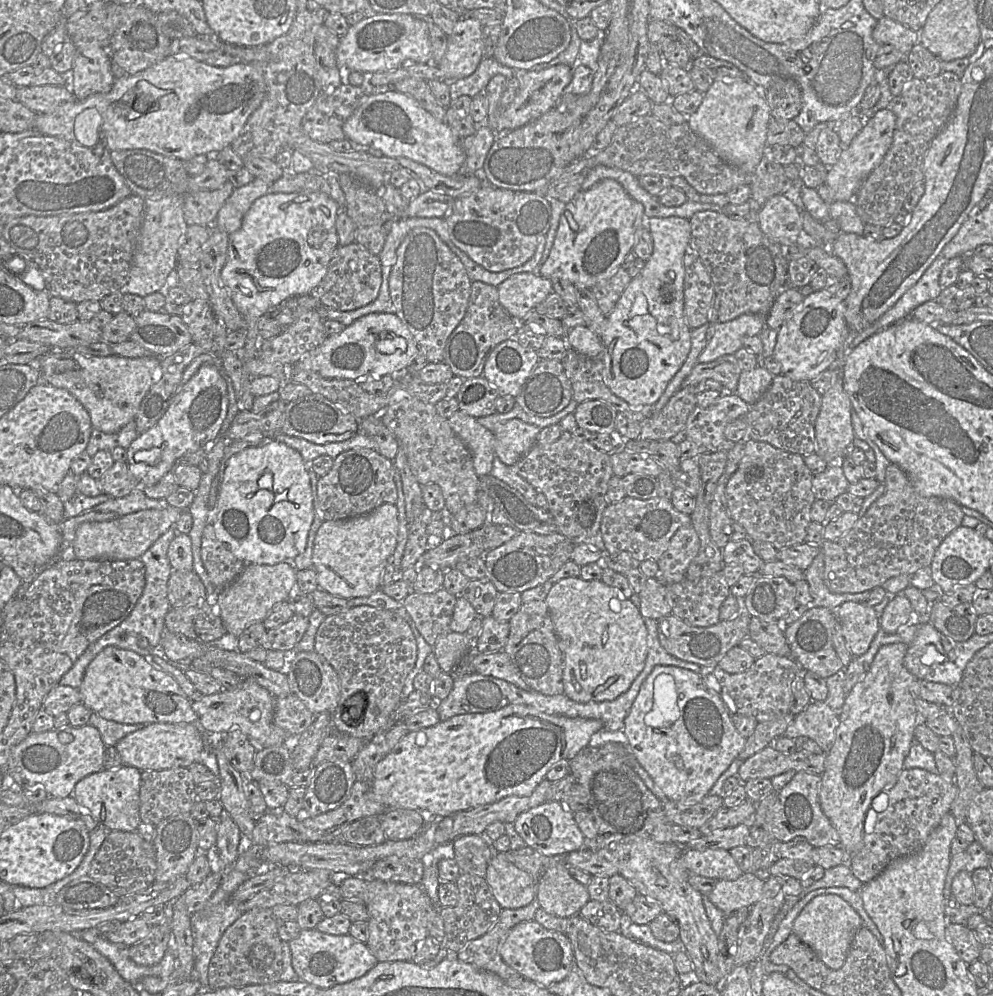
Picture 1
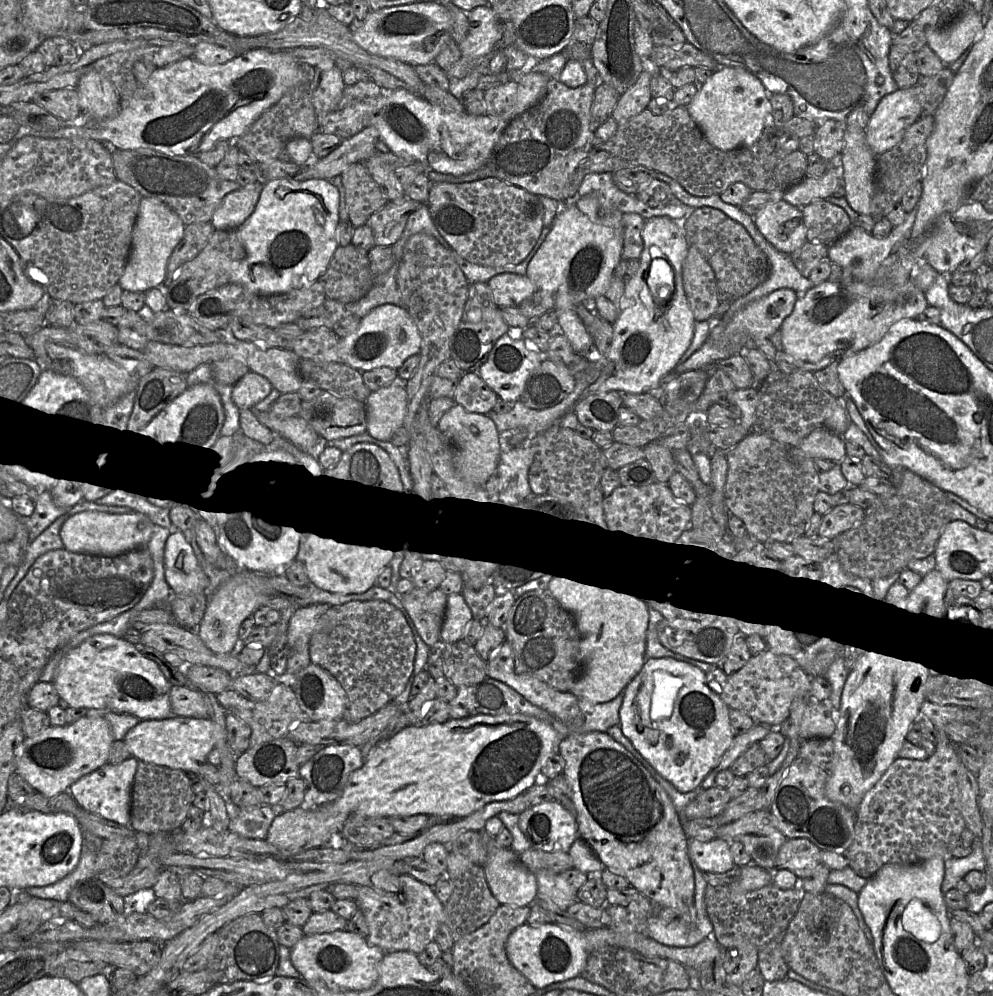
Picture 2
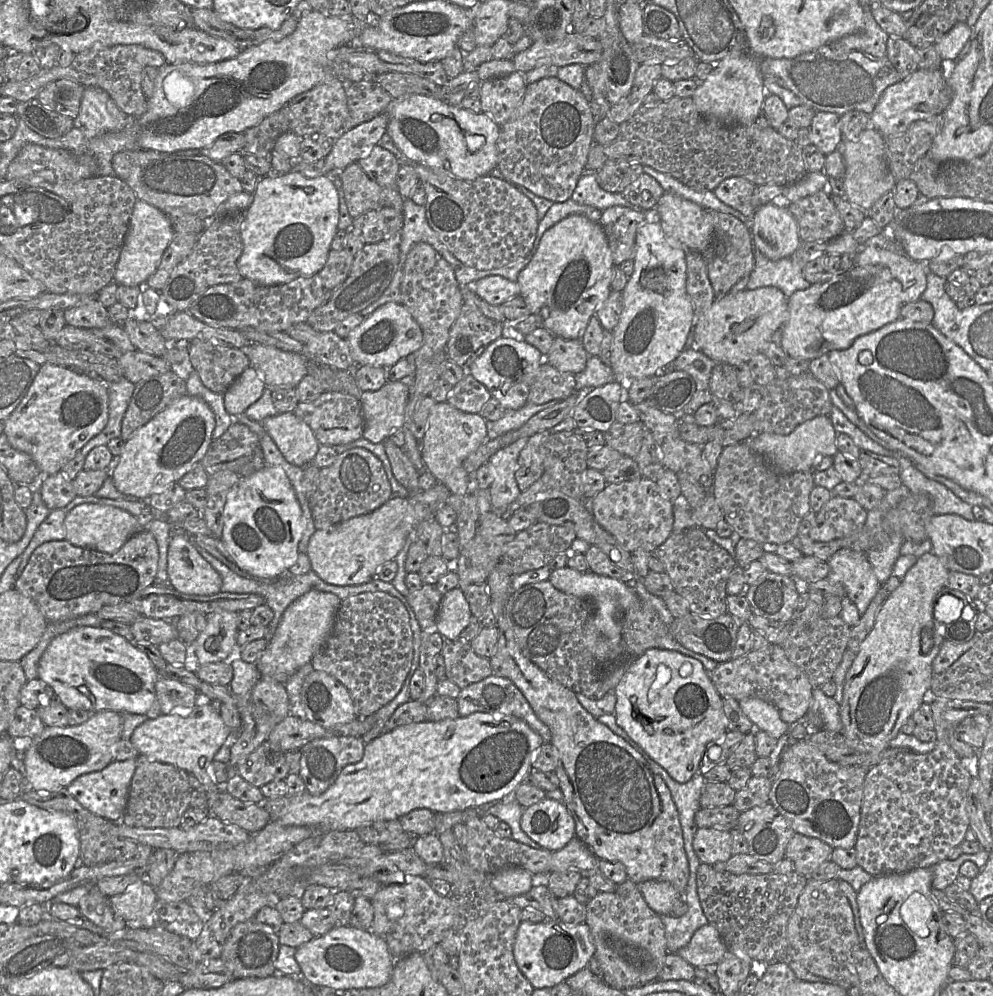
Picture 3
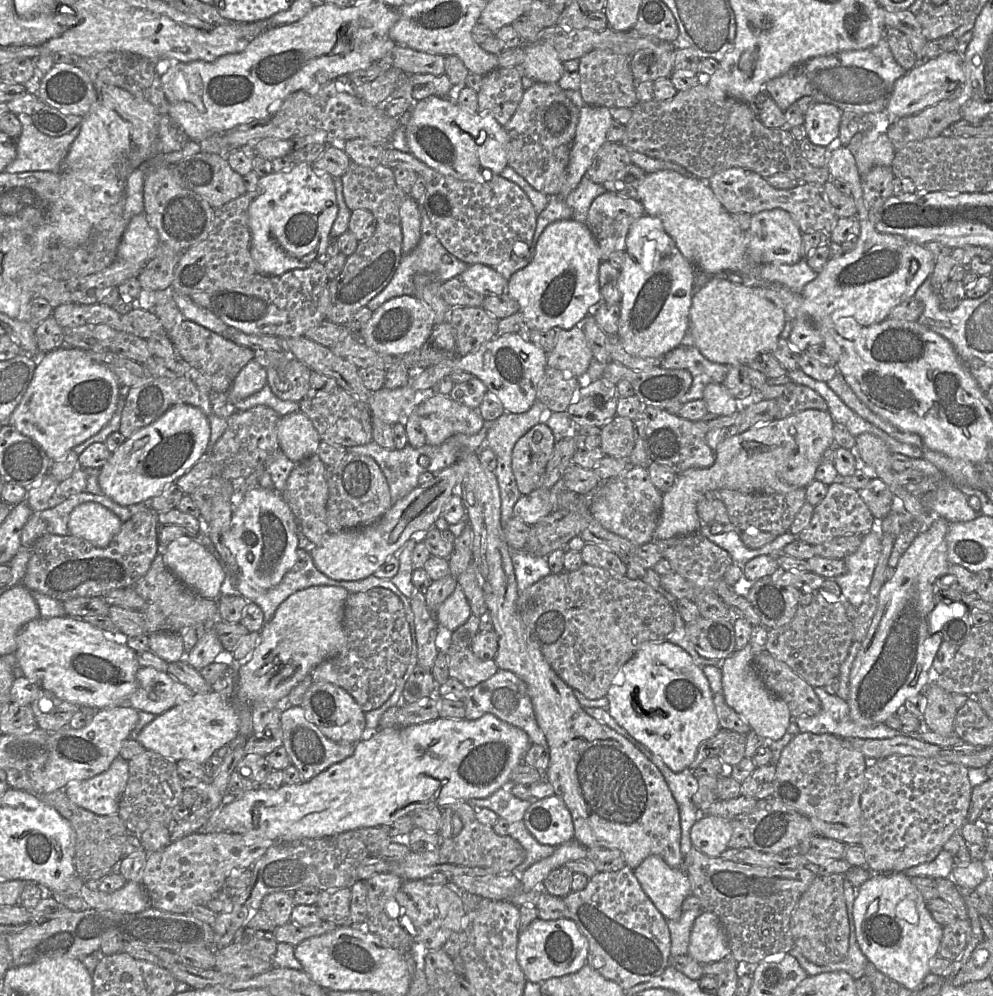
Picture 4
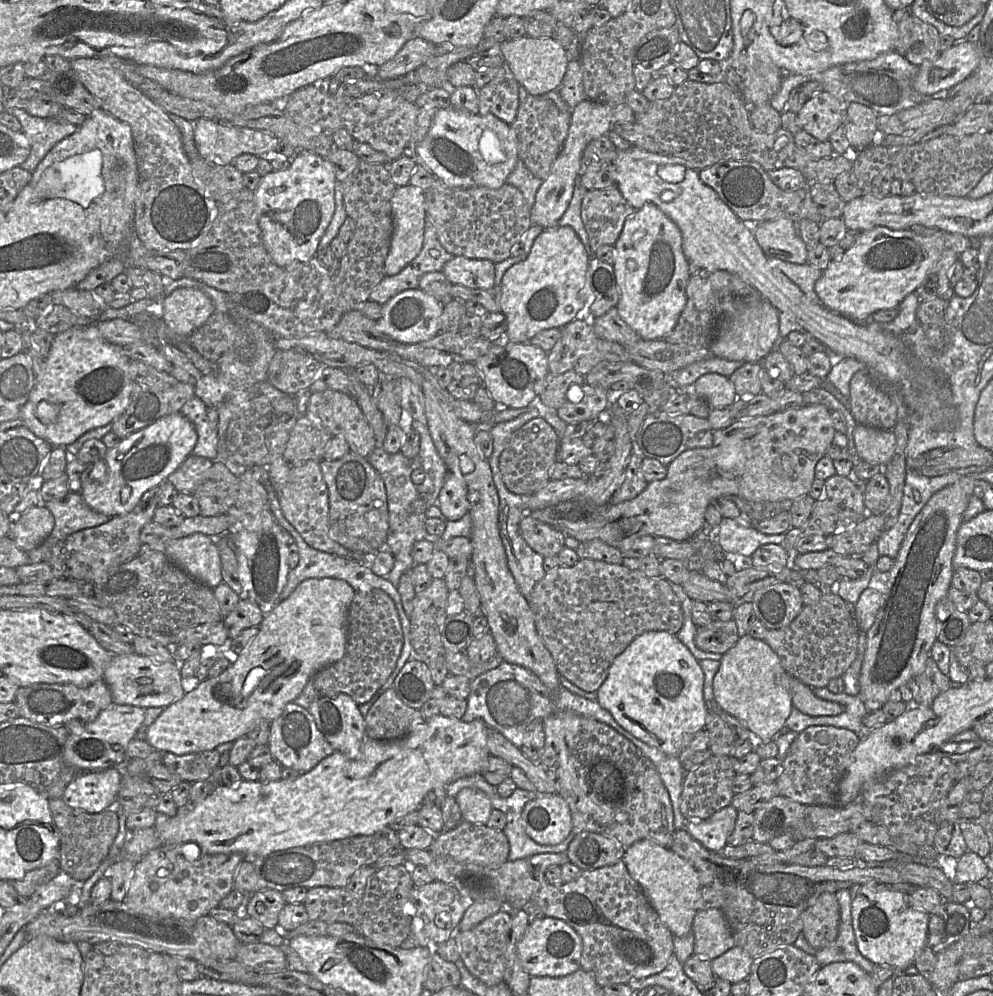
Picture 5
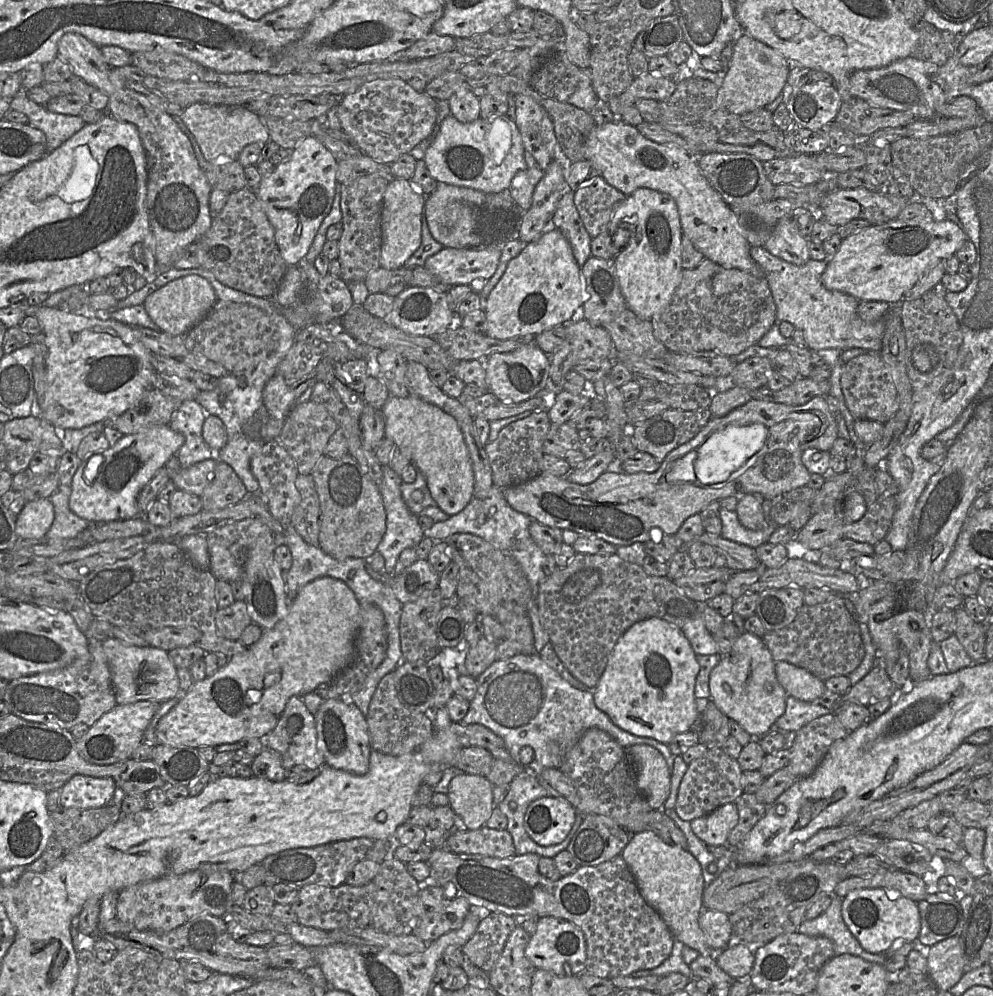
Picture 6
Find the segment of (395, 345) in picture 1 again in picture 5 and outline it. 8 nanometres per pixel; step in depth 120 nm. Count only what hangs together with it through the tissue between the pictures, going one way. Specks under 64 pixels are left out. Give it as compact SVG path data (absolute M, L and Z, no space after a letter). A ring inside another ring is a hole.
M419 288L403 291L391 298L382 307L382 316L377 320L378 329L394 341L415 344L428 341L440 332L444 304Z

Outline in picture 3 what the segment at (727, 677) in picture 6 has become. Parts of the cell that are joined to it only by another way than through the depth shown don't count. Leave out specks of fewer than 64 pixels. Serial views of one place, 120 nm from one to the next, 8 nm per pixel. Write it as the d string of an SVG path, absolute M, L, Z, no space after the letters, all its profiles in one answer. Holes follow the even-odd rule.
M758 698L739 701L743 713L752 721L755 729L766 732L773 738L780 738L790 725L780 718L779 711L771 704Z

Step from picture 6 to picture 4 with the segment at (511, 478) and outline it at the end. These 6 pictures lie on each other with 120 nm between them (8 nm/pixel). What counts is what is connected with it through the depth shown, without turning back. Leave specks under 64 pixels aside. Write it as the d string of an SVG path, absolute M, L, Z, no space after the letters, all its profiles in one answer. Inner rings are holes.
M543 422L534 425L515 443L511 466L518 490L523 496L539 488L554 444L555 435Z

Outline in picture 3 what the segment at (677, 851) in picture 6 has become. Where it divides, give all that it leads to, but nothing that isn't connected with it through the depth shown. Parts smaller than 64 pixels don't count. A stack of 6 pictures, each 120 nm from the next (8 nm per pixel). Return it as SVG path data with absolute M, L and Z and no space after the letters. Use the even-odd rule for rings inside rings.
M647 880L637 885L648 906L660 916L671 914L674 902L682 896L666 881Z

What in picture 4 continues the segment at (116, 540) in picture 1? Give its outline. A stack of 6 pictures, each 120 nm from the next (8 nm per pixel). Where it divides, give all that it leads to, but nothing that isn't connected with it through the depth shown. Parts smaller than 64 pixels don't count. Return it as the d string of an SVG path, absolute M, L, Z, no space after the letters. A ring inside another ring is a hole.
M95 502L77 505L70 513L69 534L104 548L119 532L122 521L112 511Z

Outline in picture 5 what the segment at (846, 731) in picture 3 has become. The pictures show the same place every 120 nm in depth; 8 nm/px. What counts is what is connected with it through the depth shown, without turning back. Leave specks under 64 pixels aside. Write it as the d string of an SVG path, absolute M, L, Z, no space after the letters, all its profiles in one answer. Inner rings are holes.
M962 476L956 483L936 492L908 529L889 572L875 621L867 632L858 696L868 711L881 709L900 686L924 671L931 657L932 646L937 641L942 600L951 587L957 532L976 480L977 477Z

